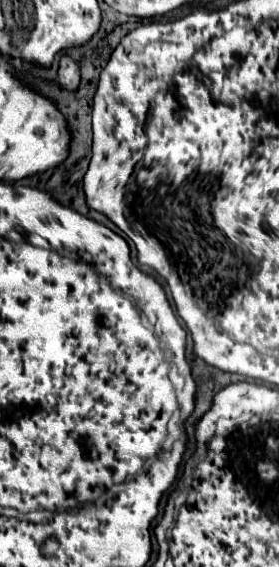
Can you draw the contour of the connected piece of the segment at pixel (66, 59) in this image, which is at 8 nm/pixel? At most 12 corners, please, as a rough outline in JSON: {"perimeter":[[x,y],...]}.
{"perimeter":[[63,55],[59,65],[61,87],[75,91],[79,85],[79,65]]}

